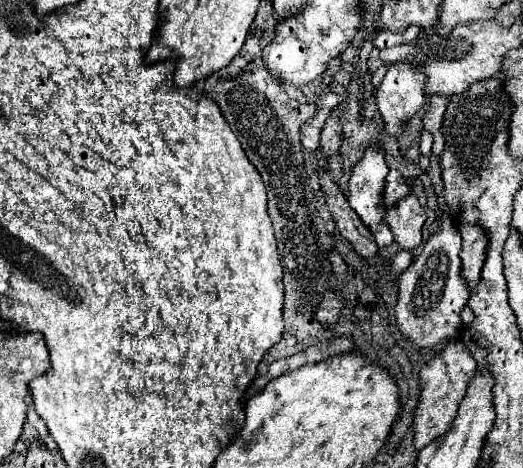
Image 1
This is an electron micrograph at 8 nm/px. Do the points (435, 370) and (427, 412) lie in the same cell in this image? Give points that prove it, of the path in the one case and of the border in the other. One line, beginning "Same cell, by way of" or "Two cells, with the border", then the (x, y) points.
Same cell, by way of (430, 392)

